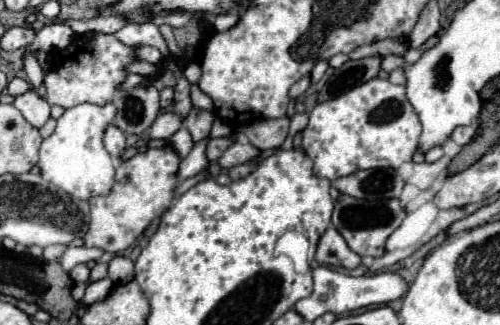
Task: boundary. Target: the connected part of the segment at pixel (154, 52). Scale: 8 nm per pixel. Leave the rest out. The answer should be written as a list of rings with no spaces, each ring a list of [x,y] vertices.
[[[143,46],[143,50],[139,50],[139,60],[147,60],[147,62],[151,62],[151,64],[161,66],[165,58],[163,58],[163,54],[161,54],[157,48],[153,48],[153,46]]]

